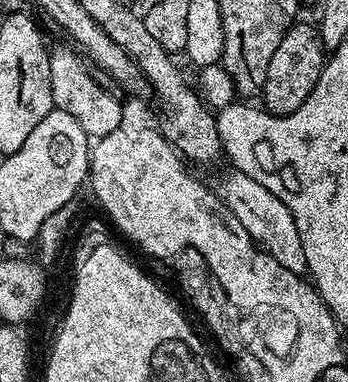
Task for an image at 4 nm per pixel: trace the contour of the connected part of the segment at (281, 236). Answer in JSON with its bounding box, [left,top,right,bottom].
[218,171,308,274]

